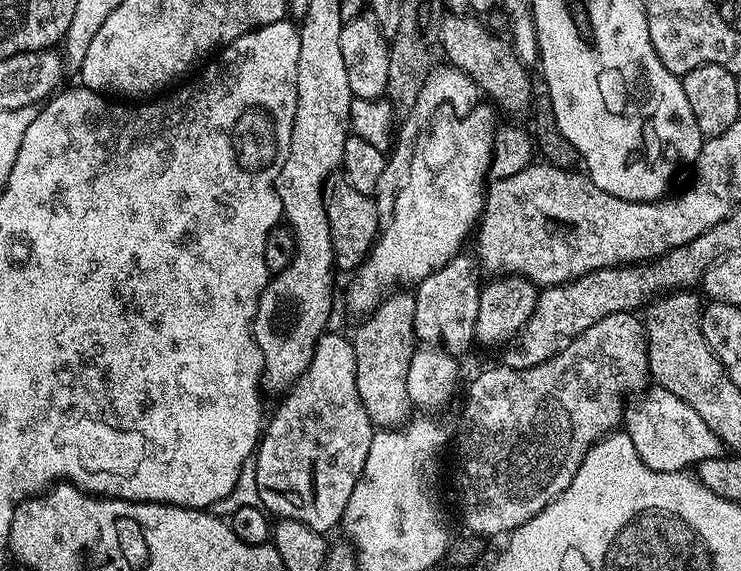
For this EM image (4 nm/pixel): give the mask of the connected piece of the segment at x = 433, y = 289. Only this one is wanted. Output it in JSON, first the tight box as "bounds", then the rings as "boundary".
{"bounds":[414,258,481,358],"boundary":[[[457,258],[415,285],[414,330],[417,341],[428,346],[439,345],[457,358],[463,357],[463,352],[474,344],[481,285],[476,284],[474,264],[473,268],[470,261]]]}

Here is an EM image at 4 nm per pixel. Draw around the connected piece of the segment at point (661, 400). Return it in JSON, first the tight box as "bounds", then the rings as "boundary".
{"bounds":[626,386,725,472],"boundary":[[[659,386],[653,387],[644,398],[633,412],[631,409],[627,413],[626,431],[634,442],[634,450],[638,450],[638,458],[642,458],[650,470],[683,472],[703,460],[725,455],[724,443],[716,437],[714,430],[710,430],[710,426],[706,426],[706,422],[702,422],[702,418],[698,418],[698,410],[686,406],[682,398]]]}

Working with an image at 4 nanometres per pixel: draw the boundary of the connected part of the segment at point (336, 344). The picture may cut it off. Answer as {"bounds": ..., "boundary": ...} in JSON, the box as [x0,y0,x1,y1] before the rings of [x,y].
{"bounds":[254,330,374,533],"boundary":[[[333,330],[325,331],[324,335],[316,344],[316,349],[312,355],[310,366],[300,375],[300,379],[292,385],[290,391],[283,397],[284,401],[280,404],[280,409],[276,413],[271,413],[266,427],[263,429],[260,437],[260,443],[254,453],[254,465],[256,464],[256,492],[260,495],[259,503],[265,512],[280,520],[297,520],[310,530],[315,532],[331,533],[332,527],[339,525],[343,518],[343,511],[346,510],[346,504],[350,499],[350,494],[354,491],[355,483],[358,482],[359,476],[363,472],[363,466],[366,465],[366,458],[370,452],[371,440],[374,433],[374,425],[371,418],[366,414],[366,406],[358,394],[358,378],[356,377],[356,355],[351,339],[346,335],[339,336]]]}

